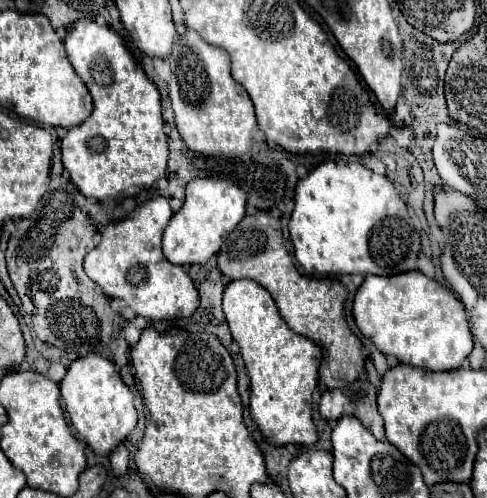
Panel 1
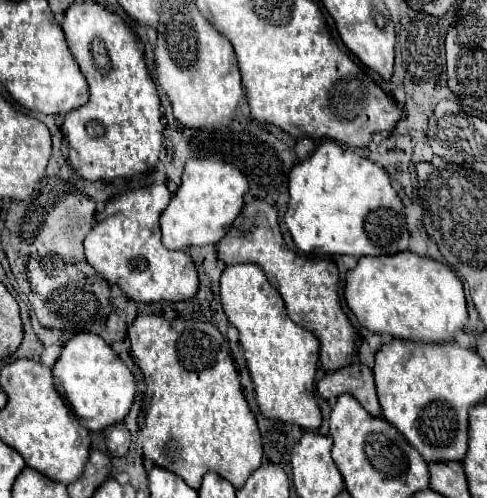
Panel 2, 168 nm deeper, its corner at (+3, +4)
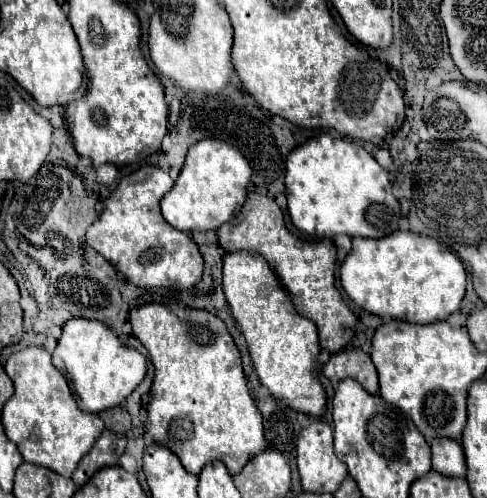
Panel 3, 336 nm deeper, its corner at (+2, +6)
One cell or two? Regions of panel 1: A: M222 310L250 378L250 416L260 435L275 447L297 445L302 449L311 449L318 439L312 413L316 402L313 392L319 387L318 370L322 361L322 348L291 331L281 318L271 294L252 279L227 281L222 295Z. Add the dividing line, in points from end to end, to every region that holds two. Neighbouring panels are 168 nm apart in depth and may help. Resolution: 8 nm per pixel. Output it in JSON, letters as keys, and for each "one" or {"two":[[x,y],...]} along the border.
{"A":"one"}

